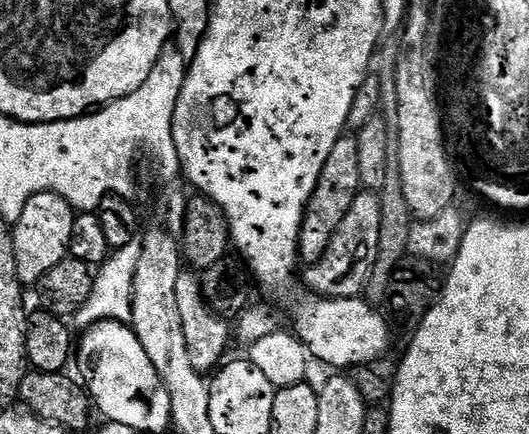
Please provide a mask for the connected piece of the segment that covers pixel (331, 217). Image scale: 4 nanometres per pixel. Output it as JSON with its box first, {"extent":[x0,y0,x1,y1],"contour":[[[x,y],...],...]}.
{"extent":[297,134,362,266],"contour":[[[343,134],[335,142],[331,154],[327,154],[327,162],[323,162],[323,174],[319,174],[319,182],[311,194],[301,223],[297,254],[302,265],[308,266],[319,262],[319,258],[327,254],[327,246],[331,246],[331,238],[335,238],[335,230],[339,230],[339,222],[343,222],[347,210],[351,210],[351,202],[355,202],[360,191],[362,186],[359,178],[357,138],[353,134]]]}

